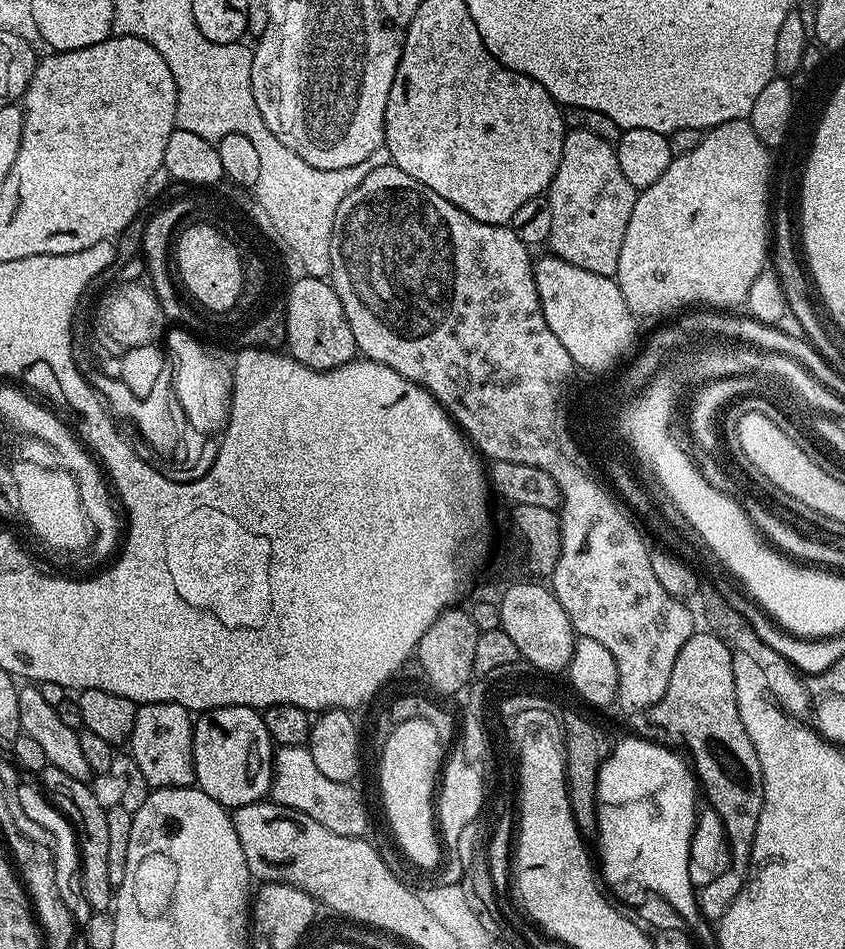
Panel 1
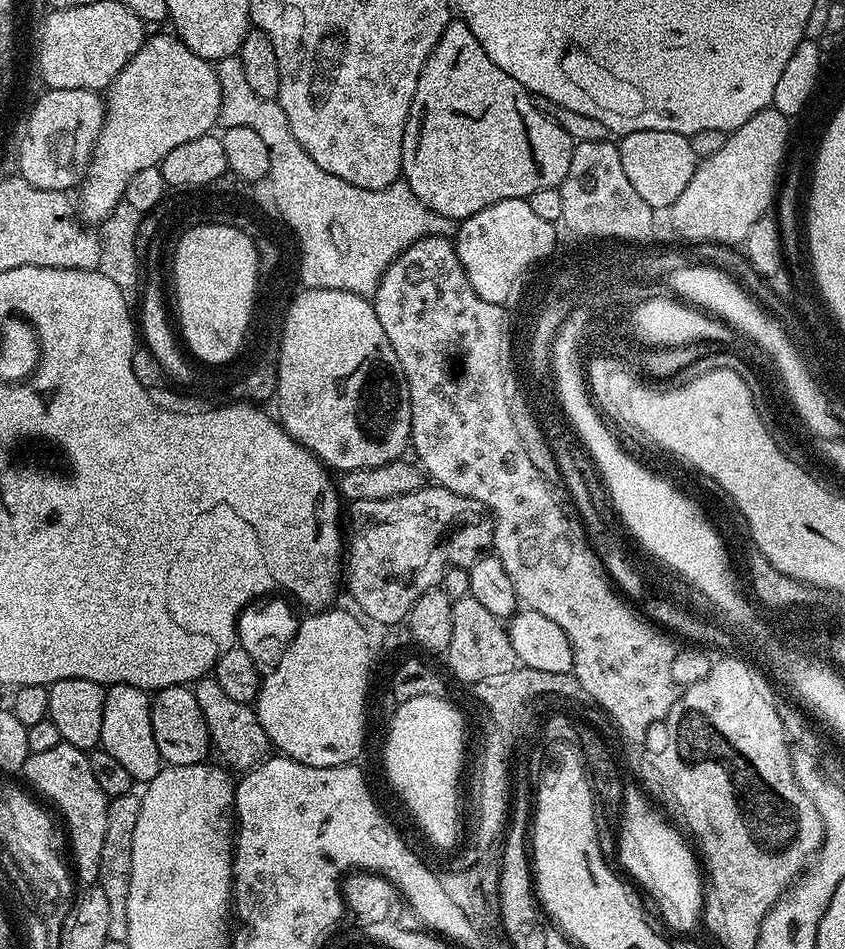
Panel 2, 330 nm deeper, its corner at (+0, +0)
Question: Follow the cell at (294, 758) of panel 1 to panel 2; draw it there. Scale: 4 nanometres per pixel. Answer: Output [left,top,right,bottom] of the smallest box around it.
[194,678,269,770]

